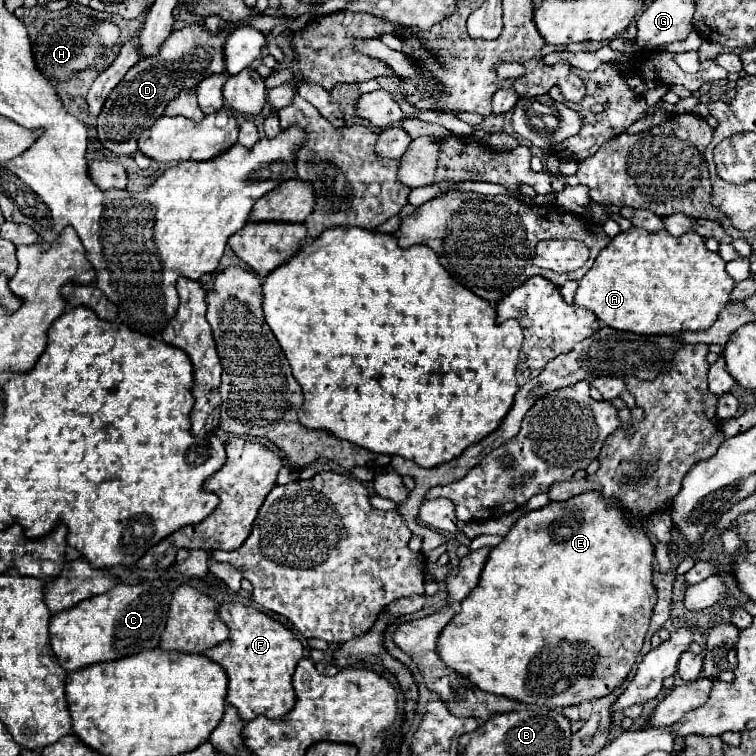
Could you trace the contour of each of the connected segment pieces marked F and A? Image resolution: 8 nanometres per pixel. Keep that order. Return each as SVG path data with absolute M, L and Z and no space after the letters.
M231 602L221 604L219 618L227 624L229 638L207 650L205 656L217 662L229 678L227 702L237 708L243 722L249 722L261 714L267 718L283 718L295 704L291 678L297 662L303 658L303 644L281 622L269 618L253 606Z
M631 228L611 240L611 244L597 256L591 270L579 282L575 304L591 310L605 326L645 334L645 336L673 336L683 330L707 330L717 320L717 314L729 302L735 280L725 272L725 262L717 252L705 248L705 242L693 230L681 238L671 236L667 230L651 234L643 228Z

